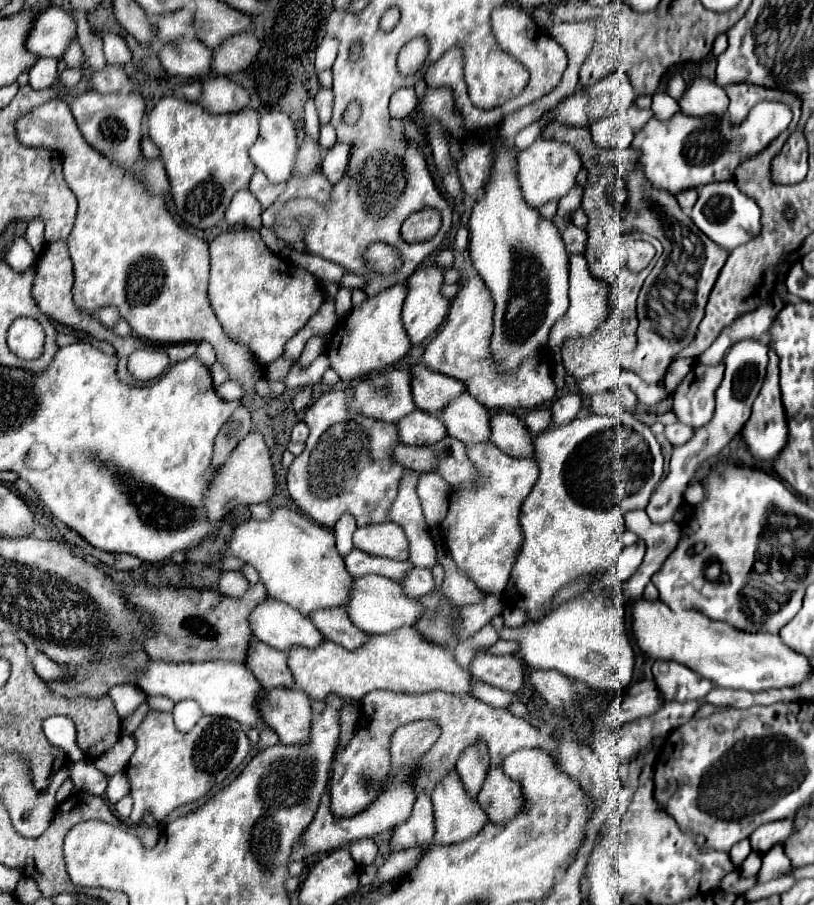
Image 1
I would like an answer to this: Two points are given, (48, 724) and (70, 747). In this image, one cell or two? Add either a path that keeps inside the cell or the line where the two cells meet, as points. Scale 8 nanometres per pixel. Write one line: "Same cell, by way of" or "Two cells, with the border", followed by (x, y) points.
Same cell, by way of (58, 735)

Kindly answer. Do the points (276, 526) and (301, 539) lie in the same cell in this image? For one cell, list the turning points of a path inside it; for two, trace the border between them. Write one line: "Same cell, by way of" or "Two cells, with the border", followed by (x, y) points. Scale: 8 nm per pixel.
Same cell, by way of (288, 533)

